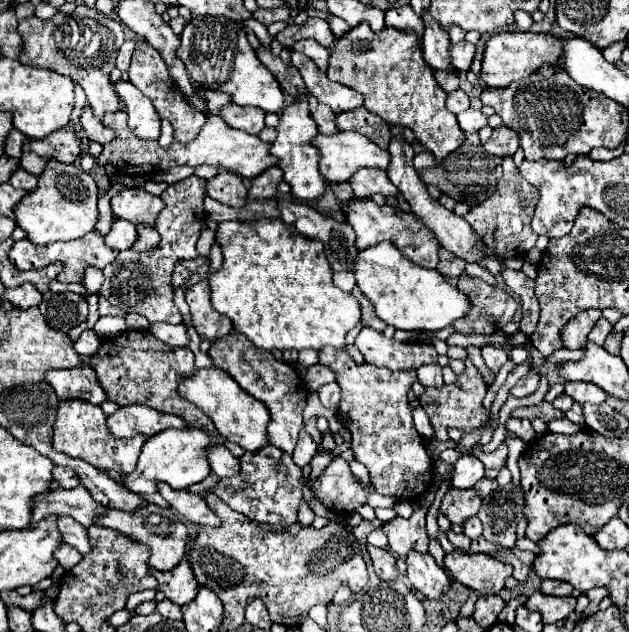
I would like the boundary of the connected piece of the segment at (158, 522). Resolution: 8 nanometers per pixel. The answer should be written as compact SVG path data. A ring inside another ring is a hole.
M148 504L148 506L144 506L144 508L136 510L136 512L108 510L108 514L104 518L96 518L96 524L118 530L118 532L124 532L130 538L134 538L134 540L138 540L142 544L148 544L150 552L152 552L148 564L154 570L160 570L160 572L172 570L186 556L186 544L188 544L188 528L186 528L186 524L180 520L178 514L172 514L172 512L168 512L168 510L164 510L164 508L156 506L156 504Z

